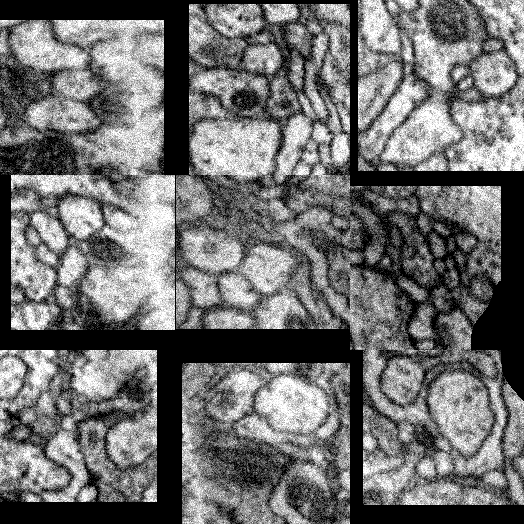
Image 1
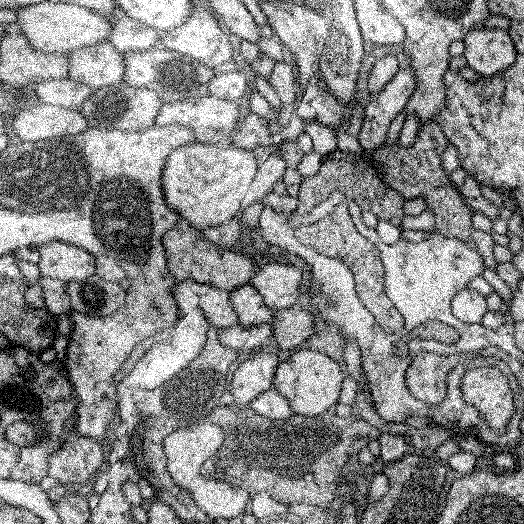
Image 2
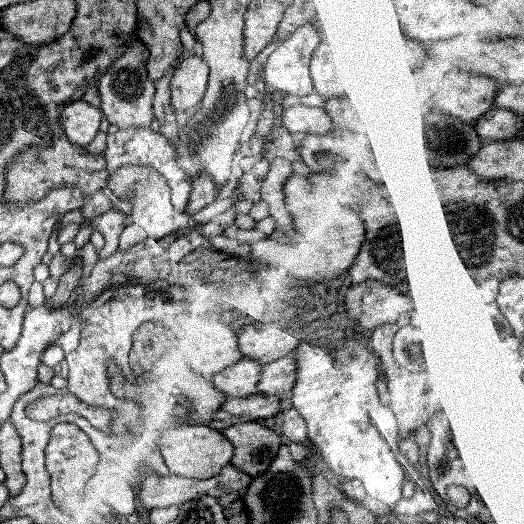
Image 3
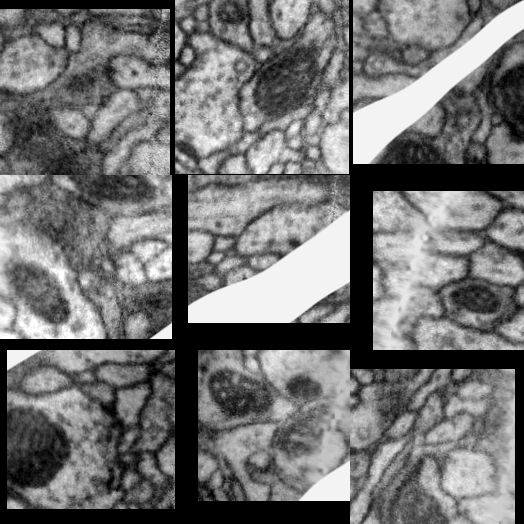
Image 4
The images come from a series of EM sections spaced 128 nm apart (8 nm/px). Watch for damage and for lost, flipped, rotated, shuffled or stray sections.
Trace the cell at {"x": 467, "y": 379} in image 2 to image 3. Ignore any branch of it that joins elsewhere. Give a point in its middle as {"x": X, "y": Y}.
{"x": 71, "y": 452}

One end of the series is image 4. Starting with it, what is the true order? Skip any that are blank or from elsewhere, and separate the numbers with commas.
4, 3, 1, 2

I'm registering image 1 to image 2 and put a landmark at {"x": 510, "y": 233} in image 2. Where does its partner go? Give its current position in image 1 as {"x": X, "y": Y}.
{"x": 463, "y": 273}

